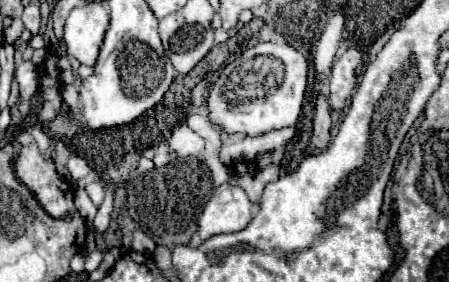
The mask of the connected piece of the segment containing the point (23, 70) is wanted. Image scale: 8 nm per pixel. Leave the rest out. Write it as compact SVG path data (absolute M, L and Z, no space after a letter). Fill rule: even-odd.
M24 60L16 66L16 82L20 86L18 108L22 114L30 114L30 98L38 88L38 66L32 60Z

